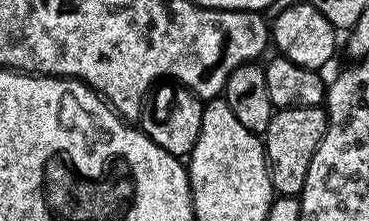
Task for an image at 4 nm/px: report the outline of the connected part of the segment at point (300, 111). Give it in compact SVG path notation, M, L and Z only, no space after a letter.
M323 106L309 108L285 108L275 110L269 120L265 135L267 166L271 169L271 183L276 195L294 198L305 188L305 176L309 172L309 160L321 144L321 136L327 131L327 112Z

